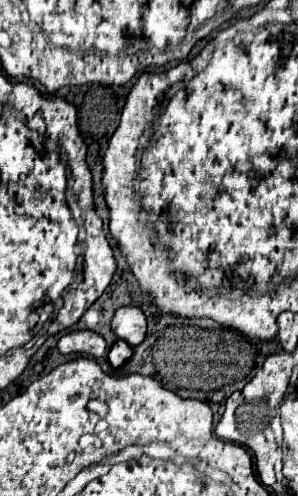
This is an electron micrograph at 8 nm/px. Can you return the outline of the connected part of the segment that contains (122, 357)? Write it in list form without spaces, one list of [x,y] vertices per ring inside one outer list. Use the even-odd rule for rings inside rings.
[[[117,341],[113,347],[111,347],[111,351],[109,351],[109,355],[107,355],[107,359],[109,359],[109,363],[113,365],[113,367],[121,367],[129,357],[133,355],[133,349],[131,349],[131,345],[127,345],[125,341]]]

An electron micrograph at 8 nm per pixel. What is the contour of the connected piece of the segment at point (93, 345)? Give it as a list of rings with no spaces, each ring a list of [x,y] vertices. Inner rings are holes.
[[[89,329],[81,331],[71,331],[59,339],[59,351],[63,355],[67,353],[85,353],[93,357],[103,357],[105,355],[105,339]]]

